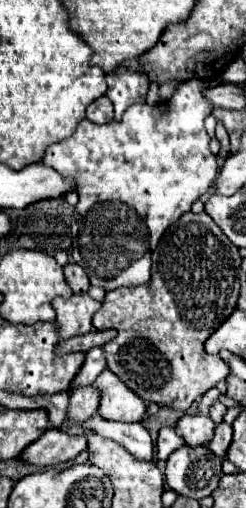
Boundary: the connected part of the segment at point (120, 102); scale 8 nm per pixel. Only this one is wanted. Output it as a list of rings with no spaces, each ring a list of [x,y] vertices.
[[[123,66],[107,74],[107,98],[115,106],[115,120],[121,120],[121,114],[131,106],[145,102],[147,90],[149,90],[149,80],[147,74],[143,72],[133,72]]]

